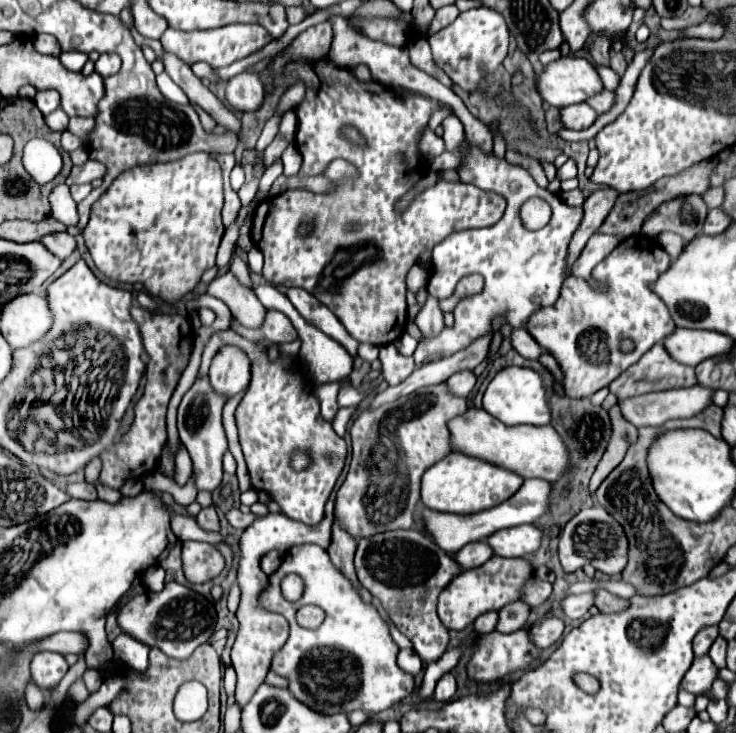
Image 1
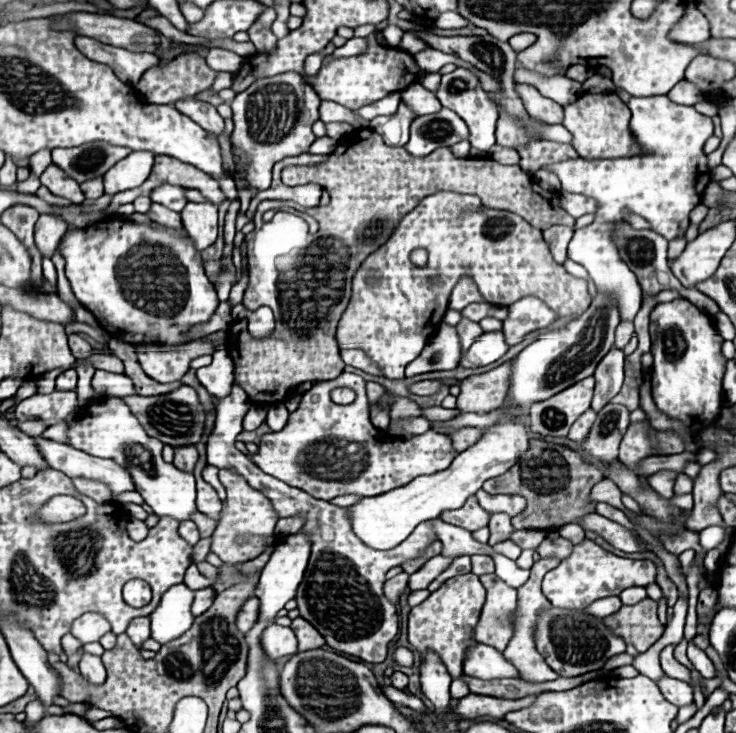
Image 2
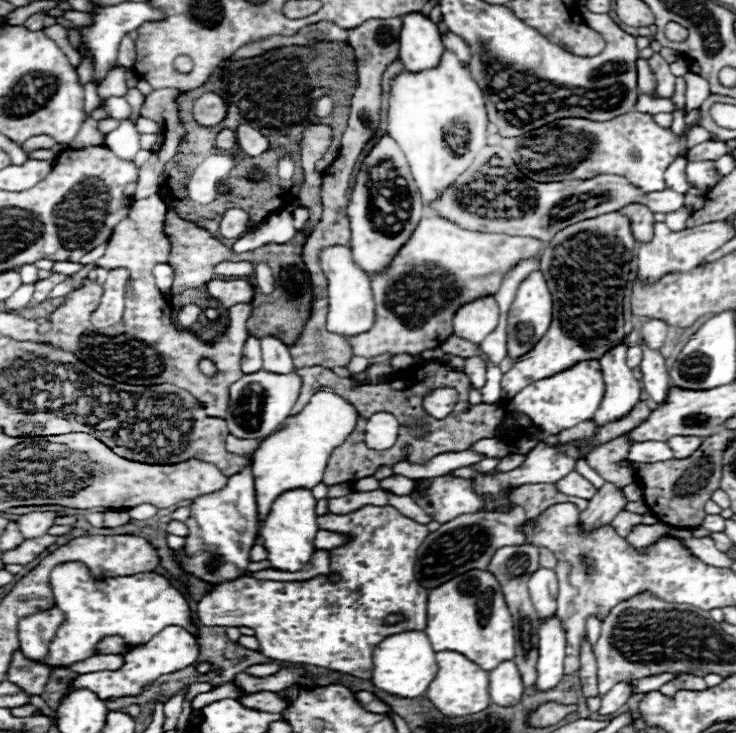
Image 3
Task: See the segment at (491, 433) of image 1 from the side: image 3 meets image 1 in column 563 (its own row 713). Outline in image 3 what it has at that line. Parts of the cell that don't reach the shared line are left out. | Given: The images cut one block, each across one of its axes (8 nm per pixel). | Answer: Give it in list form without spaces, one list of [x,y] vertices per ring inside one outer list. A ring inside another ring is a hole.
[[[436,652],[436,664],[438,664],[438,674],[436,680],[428,686],[428,700],[432,706],[444,716],[468,716],[482,712],[490,704],[490,694],[488,694],[488,672],[484,672],[480,666],[470,662],[466,656],[458,652]]]

